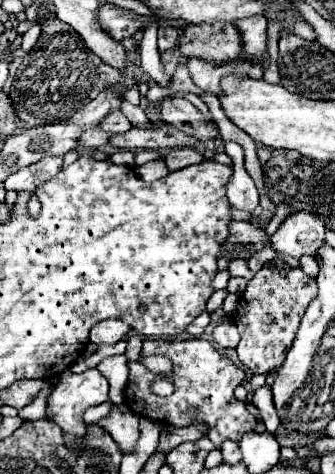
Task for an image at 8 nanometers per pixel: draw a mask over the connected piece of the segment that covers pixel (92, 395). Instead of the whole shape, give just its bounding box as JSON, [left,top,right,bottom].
[47,368,109,444]

